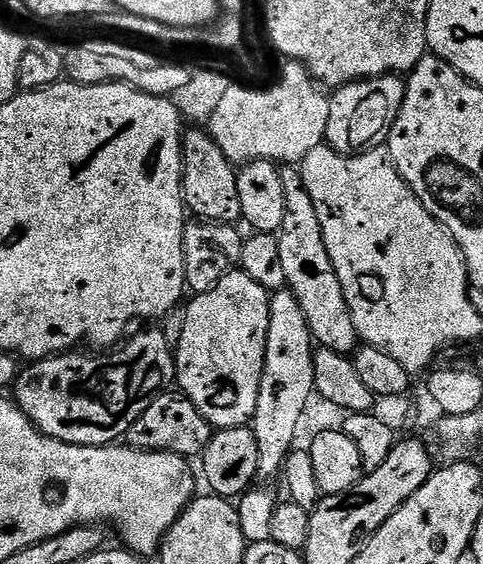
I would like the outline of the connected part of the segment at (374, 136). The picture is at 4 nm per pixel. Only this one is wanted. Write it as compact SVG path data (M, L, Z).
M397 75L384 77L367 77L364 81L352 81L350 85L340 86L330 96L330 118L327 122L325 141L336 153L364 153L376 150L386 144L391 127L403 107L405 98L405 81Z

